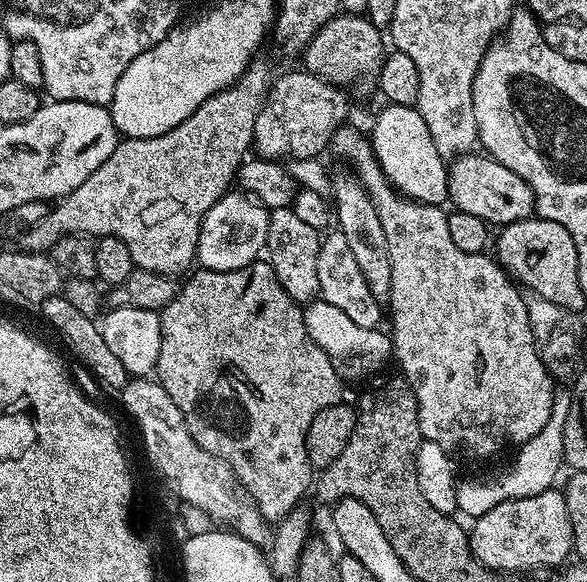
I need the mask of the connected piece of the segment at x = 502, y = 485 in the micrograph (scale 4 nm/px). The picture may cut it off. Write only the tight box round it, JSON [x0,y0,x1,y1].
[457,390,571,517]

